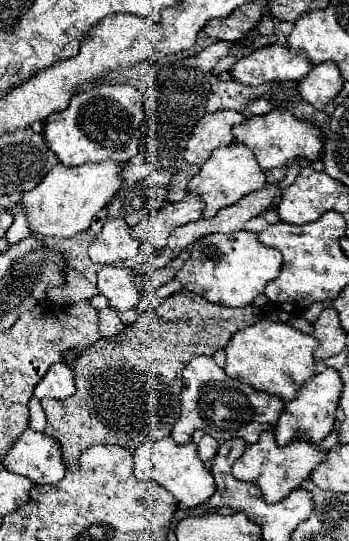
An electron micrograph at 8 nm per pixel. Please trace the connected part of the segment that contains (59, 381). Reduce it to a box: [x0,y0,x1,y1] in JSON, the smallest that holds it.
[35,363,75,399]

